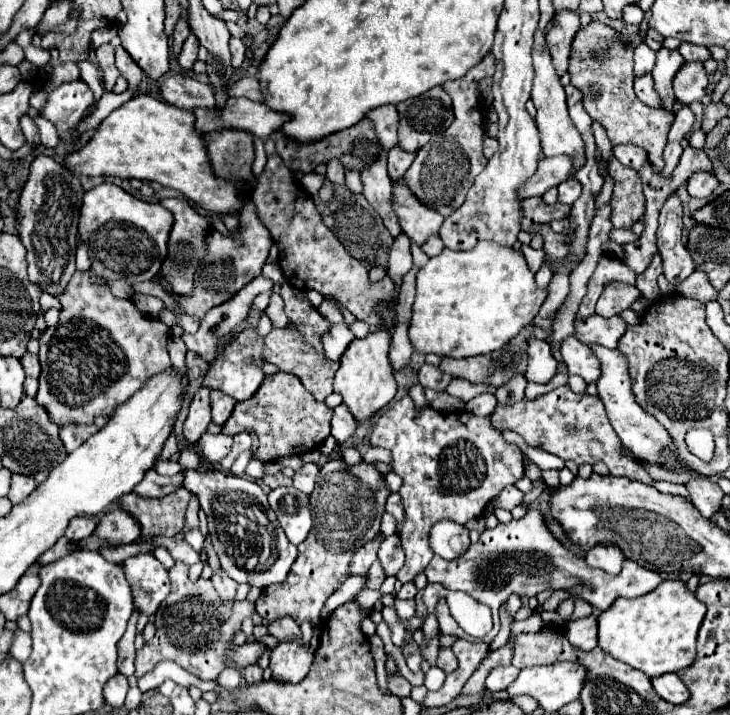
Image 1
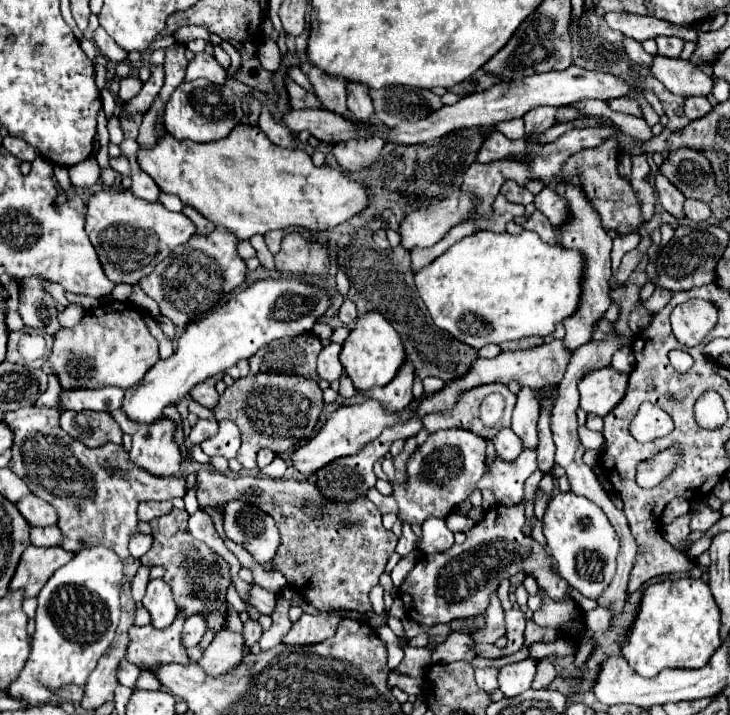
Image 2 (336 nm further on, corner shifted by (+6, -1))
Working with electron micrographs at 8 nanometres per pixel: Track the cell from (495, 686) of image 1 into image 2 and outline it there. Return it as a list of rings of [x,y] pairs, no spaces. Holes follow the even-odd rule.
[[[526,658],[522,662],[514,662],[514,664],[500,668],[498,684],[500,684],[500,690],[504,692],[504,696],[514,698],[514,696],[526,692],[534,682],[536,664],[538,662],[534,658]]]

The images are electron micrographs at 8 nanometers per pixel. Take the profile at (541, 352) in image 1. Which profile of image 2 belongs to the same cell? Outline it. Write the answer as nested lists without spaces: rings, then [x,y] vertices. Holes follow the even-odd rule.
[[[522,386],[518,392],[514,416],[512,416],[512,430],[522,438],[524,448],[528,446],[536,448],[538,444],[538,436],[536,436],[538,414],[540,414],[540,400],[538,400],[536,390]]]

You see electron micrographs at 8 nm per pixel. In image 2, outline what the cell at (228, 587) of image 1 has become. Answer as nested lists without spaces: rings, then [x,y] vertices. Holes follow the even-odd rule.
[[[192,614],[186,618],[184,622],[184,630],[182,630],[182,642],[186,648],[192,648],[192,646],[198,646],[204,632],[206,632],[206,614]]]

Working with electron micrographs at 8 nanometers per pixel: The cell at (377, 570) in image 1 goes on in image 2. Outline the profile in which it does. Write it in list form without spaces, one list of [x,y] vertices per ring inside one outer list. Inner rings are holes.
[[[220,472],[196,474],[196,496],[200,506],[216,506],[216,502],[242,500],[252,502],[276,520],[282,536],[280,550],[274,558],[292,586],[322,612],[350,608],[370,612],[370,590],[378,584],[388,558],[394,554],[398,538],[394,532],[384,530],[380,510],[368,500],[360,498],[352,504],[334,504],[320,498],[320,492],[310,482],[298,480],[270,480],[254,476],[228,478]]]

